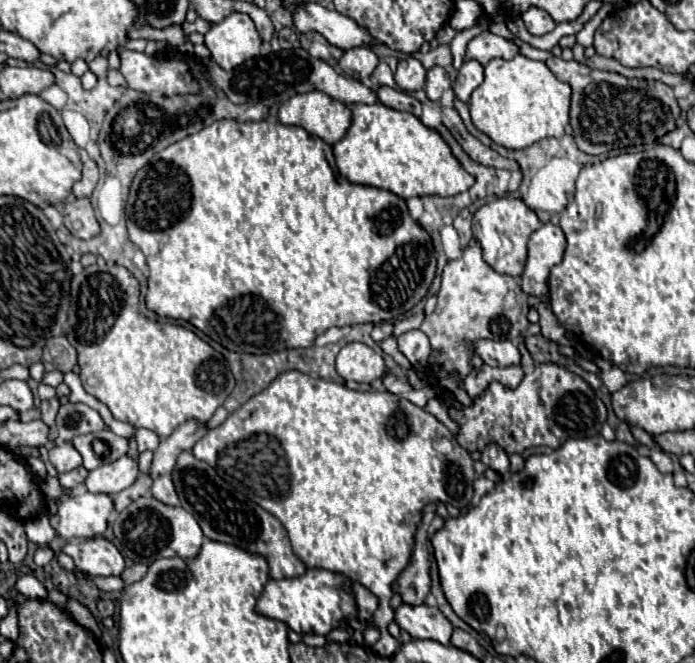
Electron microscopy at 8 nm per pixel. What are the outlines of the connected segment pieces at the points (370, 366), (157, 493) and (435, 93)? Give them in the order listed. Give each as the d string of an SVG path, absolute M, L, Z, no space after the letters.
M351 342L337 354L337 372L347 382L373 382L383 376L385 362L363 342Z
M165 474L165 476L157 476L157 478L153 480L151 494L153 494L159 502L163 502L163 504L169 504L169 506L177 506L177 504L179 504L169 474Z
M433 66L429 72L427 72L427 84L425 84L425 92L427 92L427 98L429 100L439 100L443 90L447 90L451 86L451 80L449 80L449 74L445 68L441 66Z

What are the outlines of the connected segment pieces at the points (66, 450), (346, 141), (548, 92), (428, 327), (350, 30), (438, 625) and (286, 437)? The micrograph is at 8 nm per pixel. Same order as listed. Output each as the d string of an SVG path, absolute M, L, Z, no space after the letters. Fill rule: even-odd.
M65 442L49 450L49 462L55 466L57 472L69 472L77 466L81 466L81 454L73 448L73 444Z
M381 102L353 104L351 110L353 110L353 124L347 130L345 138L333 146L337 170L349 182L383 188L405 200L413 198L413 196L427 196L427 194L455 196L455 194L469 190L475 184L475 178L459 164L459 160L453 156L449 144L441 138L441 134L433 128L423 126L423 122L417 116L413 116L409 112L399 112L393 108L387 108Z
M523 54L513 60L491 60L485 66L485 82L477 86L469 100L471 120L477 130L487 134L495 144L521 150L543 138L559 138L569 124L571 86L553 76L545 62L531 60Z
M467 246L459 260L447 262L443 270L441 290L437 294L437 308L431 316L427 316L421 324L421 332L427 334L431 342L431 364L433 370L447 372L451 362L453 370L465 378L471 372L471 358L473 350L467 342L489 338L489 340L503 340L503 338L517 338L527 330L527 294L521 290L519 280L495 272L485 260L481 246ZM513 290L517 294L517 306L511 310L503 308L505 294Z
M305 2L303 6L297 6L293 12L293 24L303 34L307 32L319 32L327 38L327 42L339 46L341 50L349 50L355 46L367 46L373 38L365 28L349 20L347 16L341 16L335 10L327 10L317 2Z
M401 604L395 610L395 622L413 638L429 638L441 644L449 644L453 632L453 624L441 614L441 610L429 608L427 604L421 606Z
M291 370L291 372L281 374L277 380L273 380L273 384L269 388L265 388L265 392L259 392L257 396L249 398L241 408L237 408L233 414L229 414L229 418L221 426L209 430L193 446L191 452L195 458L209 462L211 466L213 466L213 458L215 458L215 470L223 480L233 484L233 488L241 490L249 500L253 500L255 504L259 504L261 508L271 512L275 518L279 518L289 534L293 552L305 562L307 568L325 568L331 572L343 572L353 582L359 582L365 588L369 588L379 598L379 608L371 618L371 626L377 628L379 632L387 632L387 624L393 620L393 612L389 606L389 598L393 596L393 582L403 572L403 568L409 564L409 558L411 558L413 546L415 546L415 532L417 532L417 526L421 524L425 504L437 504L437 502L449 504L449 500L451 500L453 506L467 508L473 498L475 470L473 470L473 460L471 460L469 452L465 448L461 448L457 444L457 440L451 436L453 450L449 454L441 454L431 446L431 440L437 436L451 436L451 434L435 416L431 416L429 412L411 404L405 398L399 398L391 392L355 392L343 384L323 380L323 378L311 378L309 374Z

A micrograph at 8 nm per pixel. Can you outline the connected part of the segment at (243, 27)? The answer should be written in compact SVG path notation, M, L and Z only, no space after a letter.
M233 12L231 16L227 16L223 22L219 24L211 24L211 30L205 34L205 46L211 50L211 56L213 60L225 68L225 70L231 70L239 64L243 64L245 60L253 58L259 54L259 48L261 48L261 36L253 24L253 20L247 16L247 14L239 14L239 12Z

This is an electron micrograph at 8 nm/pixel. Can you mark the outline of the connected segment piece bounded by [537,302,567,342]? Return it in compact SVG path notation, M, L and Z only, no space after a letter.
M541 302L539 308L537 308L537 312L539 312L539 324L541 324L541 334L543 334L543 338L553 340L553 342L563 342L565 336L567 336L567 332L565 332L565 328L557 322L557 318L553 316L549 304L547 304L547 302Z

